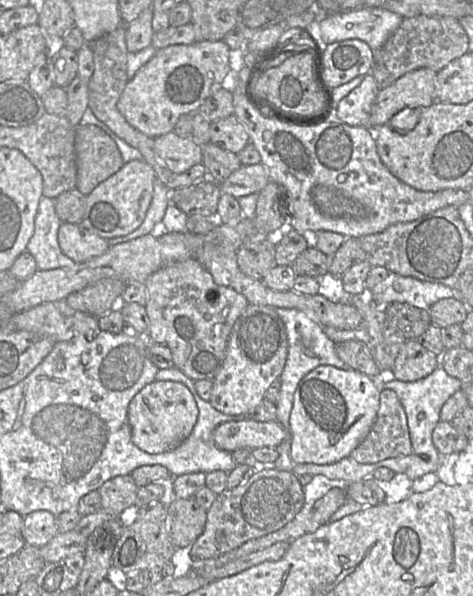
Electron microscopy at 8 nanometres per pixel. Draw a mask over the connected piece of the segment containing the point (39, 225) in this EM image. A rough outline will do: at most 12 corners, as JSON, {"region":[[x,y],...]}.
{"region":[[42,196],[26,251],[38,271],[79,265],[60,249],[54,199]]}

